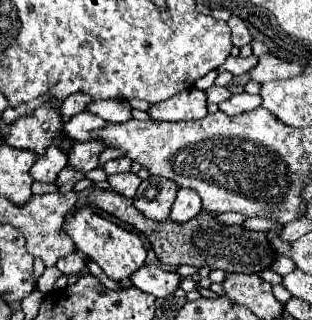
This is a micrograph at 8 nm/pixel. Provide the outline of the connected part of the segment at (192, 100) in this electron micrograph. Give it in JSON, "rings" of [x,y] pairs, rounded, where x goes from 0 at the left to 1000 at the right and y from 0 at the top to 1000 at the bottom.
{"rings":[[[596,275],[596,288],[577,288],[551,300],[545,313],[526,313],[474,344],[487,375],[513,381],[571,381],[571,375],[641,375],[667,356],[660,338],[660,294],[635,275]]]}

